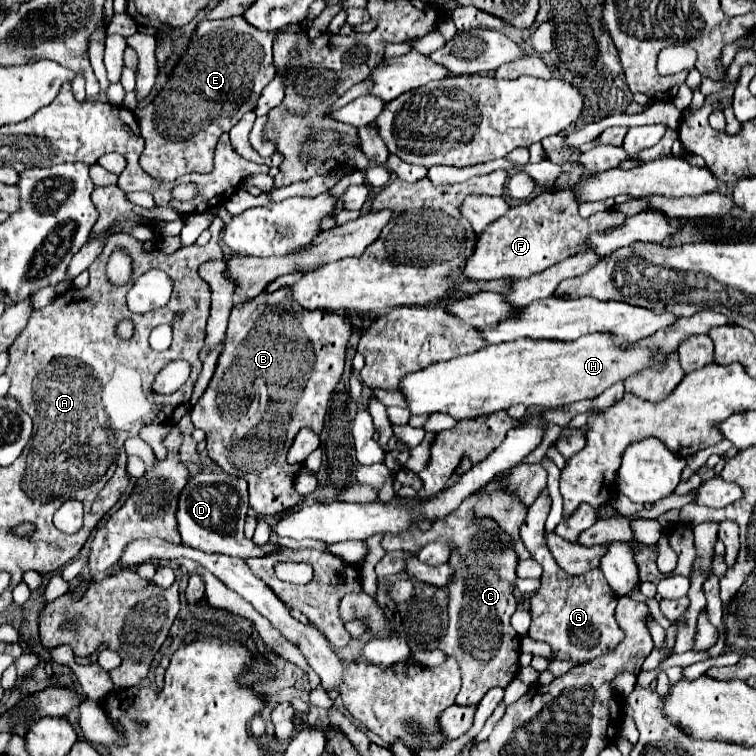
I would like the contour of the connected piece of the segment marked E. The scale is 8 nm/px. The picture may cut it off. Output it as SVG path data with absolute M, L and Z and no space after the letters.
M231 16L231 18L223 18L223 20L201 20L201 22L199 22L199 28L197 28L195 36L193 36L193 40L191 40L189 50L185 52L185 56L181 58L181 62L179 62L177 68L173 70L173 76L169 78L169 82L165 84L165 88L159 92L159 96L157 96L149 106L145 106L143 110L139 110L139 108L135 110L135 118L137 118L137 122L139 122L141 136L145 138L145 150L143 150L143 154L141 154L141 168L143 168L149 176L153 176L153 178L159 180L159 182L173 182L173 180L177 180L177 178L181 178L183 174L189 174L189 172L211 172L211 168L213 168L213 152L215 152L215 144L217 144L219 136L225 134L225 132L229 132L229 130L241 120L243 114L255 110L261 90L263 90L263 88L273 80L273 76L275 76L273 50L271 50L273 38L275 38L275 32L261 32L261 30L253 28L251 24L247 24L247 22L243 20L243 16Z

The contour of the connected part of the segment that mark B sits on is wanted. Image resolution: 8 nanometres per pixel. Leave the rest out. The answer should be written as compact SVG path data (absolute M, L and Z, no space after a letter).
M287 288L273 294L263 292L231 310L227 340L217 360L217 368L207 390L191 408L191 420L207 434L209 458L225 472L233 472L247 480L249 504L259 516L275 516L303 502L303 496L295 490L295 478L301 464L287 464L287 450L301 428L311 428L315 434L323 430L333 390L343 374L349 336L351 324L347 318L323 310L307 312L289 298Z

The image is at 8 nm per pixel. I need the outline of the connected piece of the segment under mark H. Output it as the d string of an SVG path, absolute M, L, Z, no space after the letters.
M591 334L581 336L575 342L555 342L555 340L515 340L503 342L489 348L481 348L473 354L465 354L453 360L435 362L419 372L411 372L403 376L399 384L399 392L403 394L411 414L435 414L443 412L453 416L455 420L475 420L479 416L489 416L501 410L507 410L513 404L539 406L543 410L565 406L585 398L597 398L603 390L607 390L617 380L627 380L635 372L641 372L649 366L661 366L665 362L665 354L657 352L651 358L647 348L627 348L615 346L611 334Z

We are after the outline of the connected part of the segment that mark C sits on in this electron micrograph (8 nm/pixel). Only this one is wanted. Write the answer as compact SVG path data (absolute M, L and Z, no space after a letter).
M499 482L487 484L479 496L469 496L467 500L463 500L463 504L455 512L451 512L451 516L445 516L443 520L435 520L435 524L429 530L419 530L415 526L415 528L407 528L407 532L401 532L399 536L385 536L381 542L381 546L387 552L389 550L403 550L409 554L417 554L425 546L425 542L443 540L443 542L449 542L453 546L453 554L451 554L449 564L455 568L455 580L451 580L451 584L449 584L449 628L447 628L447 634L441 642L443 644L441 648L445 650L445 654L453 656L459 662L463 686L461 686L461 692L457 694L457 704L461 704L461 706L479 704L481 698L495 686L507 688L519 670L521 636L513 630L513 626L509 622L511 614L517 610L513 588L515 588L515 578L517 578L515 568L517 568L519 560L515 556L511 540L499 530L499 526L489 518L475 518L475 514L473 514L475 502L483 494L491 494L497 486L499 486Z

